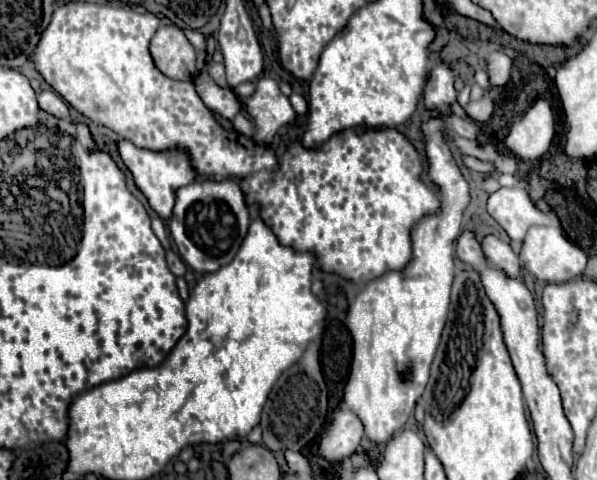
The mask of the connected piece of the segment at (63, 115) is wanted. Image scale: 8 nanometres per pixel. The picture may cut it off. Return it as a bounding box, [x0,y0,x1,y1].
[37,89,69,119]

